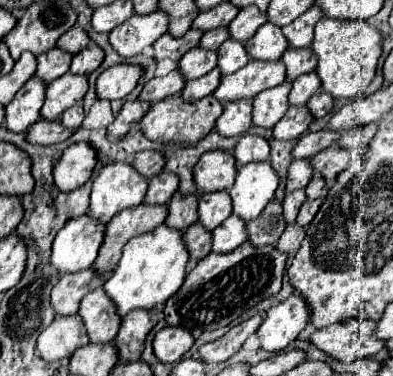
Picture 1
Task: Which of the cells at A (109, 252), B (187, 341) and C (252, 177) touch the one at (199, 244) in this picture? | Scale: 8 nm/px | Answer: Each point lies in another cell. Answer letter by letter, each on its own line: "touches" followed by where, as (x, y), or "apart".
A: apart
B: apart
C: apart

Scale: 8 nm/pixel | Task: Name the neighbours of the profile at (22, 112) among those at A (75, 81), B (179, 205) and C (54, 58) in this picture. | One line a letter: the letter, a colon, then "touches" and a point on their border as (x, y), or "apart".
A: touches (44, 101)
B: apart
C: touches (41, 79)

